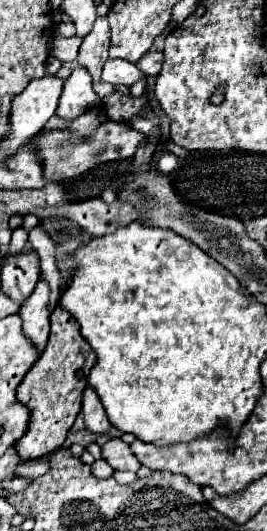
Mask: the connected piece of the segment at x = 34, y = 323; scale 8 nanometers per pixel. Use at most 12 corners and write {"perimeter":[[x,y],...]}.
{"perimeter":[[40,278],[18,316],[44,352],[50,334],[50,286]]}

